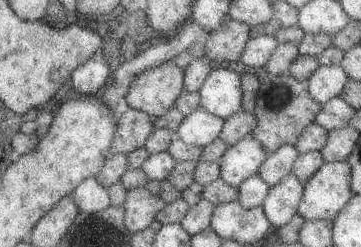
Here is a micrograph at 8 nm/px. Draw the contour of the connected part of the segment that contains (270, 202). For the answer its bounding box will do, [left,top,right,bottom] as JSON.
[260,173,302,228]

